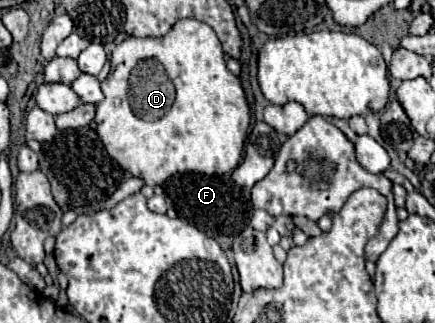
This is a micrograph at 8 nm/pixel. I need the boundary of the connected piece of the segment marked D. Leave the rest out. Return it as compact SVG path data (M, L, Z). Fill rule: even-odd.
M178 19L172 29L162 35L162 37L126 37L110 55L110 63L112 63L112 71L110 75L102 81L102 91L104 91L104 101L96 105L96 133L100 137L100 141L104 143L108 155L126 171L130 171L134 177L140 177L146 181L146 185L162 185L168 177L176 175L176 173L204 173L204 175L224 175L230 173L238 167L240 159L242 159L242 149L244 149L244 139L248 135L248 127L250 127L250 107L242 89L242 81L240 77L236 77L234 73L228 71L226 61L224 61L224 51L222 45L216 37L216 33L210 29L210 25L196 21L196 19ZM132 71L136 71L136 95L134 95L134 109L130 103L130 75Z

